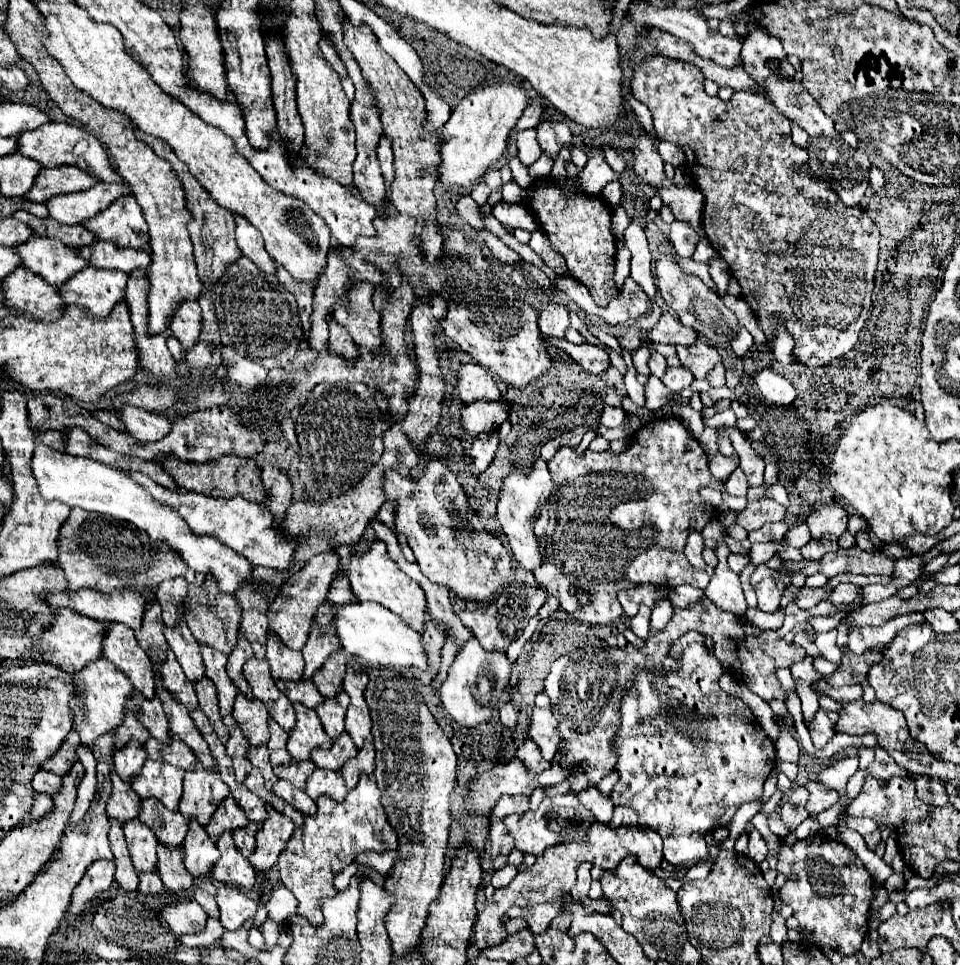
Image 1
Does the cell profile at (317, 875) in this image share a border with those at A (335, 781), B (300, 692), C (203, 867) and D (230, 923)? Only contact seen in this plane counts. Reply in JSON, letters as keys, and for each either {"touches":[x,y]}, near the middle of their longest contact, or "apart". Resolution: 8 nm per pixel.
{"A":{"touches":[333,798]},"B":"apart","C":"apart","D":"apart"}

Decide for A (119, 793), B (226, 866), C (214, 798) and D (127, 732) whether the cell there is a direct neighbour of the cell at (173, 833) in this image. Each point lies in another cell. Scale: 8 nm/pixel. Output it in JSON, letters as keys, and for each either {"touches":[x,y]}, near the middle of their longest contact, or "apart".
{"A":{"touches":[139,808]},"B":"apart","C":{"touches":[183,814]},"D":"apart"}

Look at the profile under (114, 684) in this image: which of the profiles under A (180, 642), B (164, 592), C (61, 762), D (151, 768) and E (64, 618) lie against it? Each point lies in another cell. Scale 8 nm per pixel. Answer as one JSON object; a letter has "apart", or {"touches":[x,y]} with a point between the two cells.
{"A":"apart","B":"apart","C":{"touches":[78,735]},"D":"apart","E":{"touches":[86,665]}}

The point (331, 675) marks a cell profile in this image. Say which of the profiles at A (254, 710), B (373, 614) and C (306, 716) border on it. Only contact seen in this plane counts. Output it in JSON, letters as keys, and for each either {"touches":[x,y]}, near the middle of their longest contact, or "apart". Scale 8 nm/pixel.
{"A":"apart","B":{"touches":[345,651]},"C":"apart"}

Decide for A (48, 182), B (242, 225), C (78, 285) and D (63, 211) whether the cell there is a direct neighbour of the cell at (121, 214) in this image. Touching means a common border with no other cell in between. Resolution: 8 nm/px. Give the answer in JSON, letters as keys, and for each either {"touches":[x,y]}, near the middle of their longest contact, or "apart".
{"A":"apart","B":"apart","C":"apart","D":{"touches":[105,208]}}

